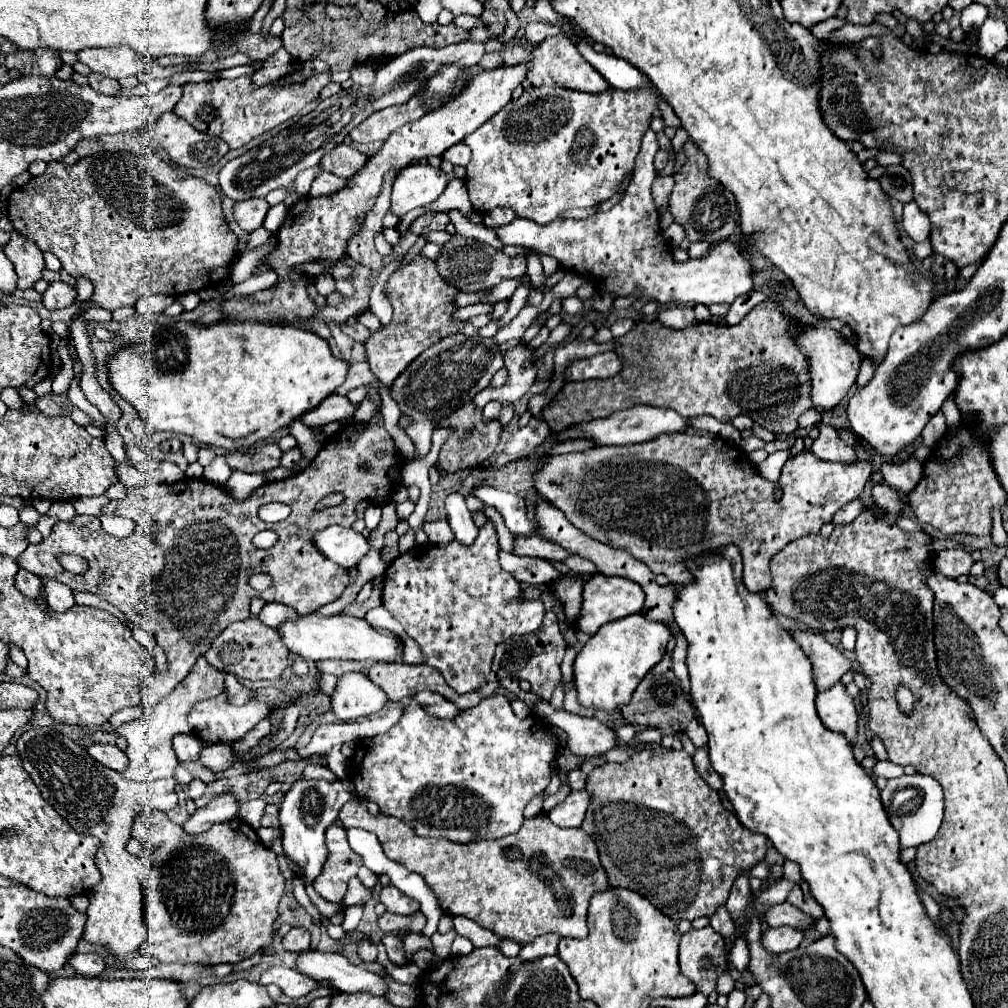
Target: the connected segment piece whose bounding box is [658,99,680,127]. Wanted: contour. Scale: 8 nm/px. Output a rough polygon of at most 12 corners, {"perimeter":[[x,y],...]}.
{"perimeter":[[658,99],[658,109],[666,125],[680,127],[680,119],[674,115],[666,101]]}

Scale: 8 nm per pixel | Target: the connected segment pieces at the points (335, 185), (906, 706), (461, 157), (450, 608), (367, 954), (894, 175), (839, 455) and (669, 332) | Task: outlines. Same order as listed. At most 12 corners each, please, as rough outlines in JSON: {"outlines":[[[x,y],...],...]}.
{"outlines":[[[322,171],[308,197],[326,197],[344,189],[346,179]],[[898,689],[898,707],[910,711],[914,705],[908,689]],[[456,143],[442,157],[452,165],[466,167],[470,149],[466,143]],[[416,545],[382,605],[456,693],[488,683],[496,645],[542,601],[472,547]],[[370,939],[358,943],[362,961],[376,961],[376,945]],[[902,165],[884,169],[880,187],[892,199],[912,201],[912,179]],[[820,422],[816,457],[852,463],[854,449],[838,439],[832,425]],[[772,301],[738,325],[636,323],[622,371],[568,381],[552,433],[632,405],[796,431],[804,355]]]}

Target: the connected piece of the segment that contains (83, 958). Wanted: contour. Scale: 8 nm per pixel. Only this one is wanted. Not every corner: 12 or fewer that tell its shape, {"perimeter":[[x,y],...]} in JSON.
{"perimeter":[[76,953],[68,959],[82,977],[100,977],[106,963],[96,953]]}

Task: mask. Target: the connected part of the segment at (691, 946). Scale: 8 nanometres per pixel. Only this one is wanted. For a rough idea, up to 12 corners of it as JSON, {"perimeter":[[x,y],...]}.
{"perimeter":[[712,927],[680,939],[682,975],[710,995],[726,969],[726,943]]}

